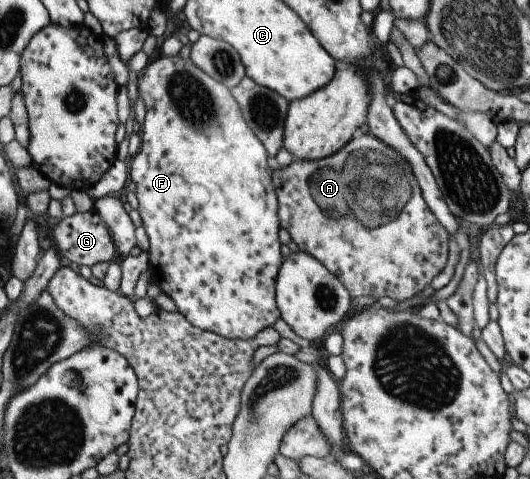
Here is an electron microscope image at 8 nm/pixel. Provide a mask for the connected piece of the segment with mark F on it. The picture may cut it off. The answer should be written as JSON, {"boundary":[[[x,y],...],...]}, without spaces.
{"boundary":[[[162,53],[159,57],[155,57],[153,62],[146,65],[137,77],[135,85],[138,96],[141,97],[145,107],[145,116],[141,125],[140,144],[135,155],[130,157],[129,179],[135,184],[134,195],[138,203],[136,210],[140,215],[142,227],[149,242],[146,251],[149,279],[157,284],[161,293],[173,300],[177,312],[195,327],[212,331],[222,338],[236,340],[252,338],[257,332],[271,326],[280,317],[274,300],[274,281],[283,258],[279,252],[280,243],[277,238],[280,223],[277,217],[275,190],[270,175],[271,161],[263,144],[256,135],[253,135],[241,117],[237,102],[233,101],[233,97],[229,95],[230,90],[201,71],[189,58],[182,59],[179,54],[167,56]]]}

